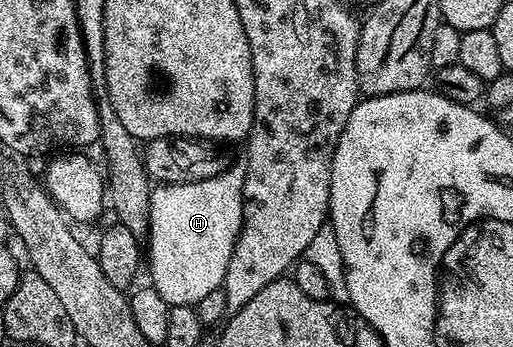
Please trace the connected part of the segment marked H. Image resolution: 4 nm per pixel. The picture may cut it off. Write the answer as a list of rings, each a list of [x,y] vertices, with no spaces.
[[[230,165],[214,178],[157,184],[151,190],[147,274],[169,306],[196,306],[207,292],[222,289],[243,224],[246,167]]]

